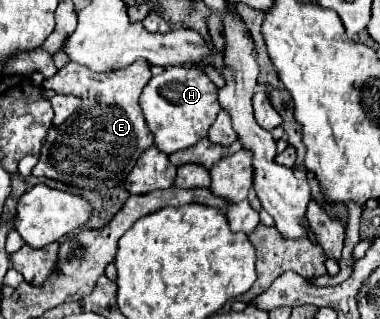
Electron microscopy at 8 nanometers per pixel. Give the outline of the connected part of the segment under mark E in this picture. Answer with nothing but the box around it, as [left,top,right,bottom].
[32,60,154,190]

